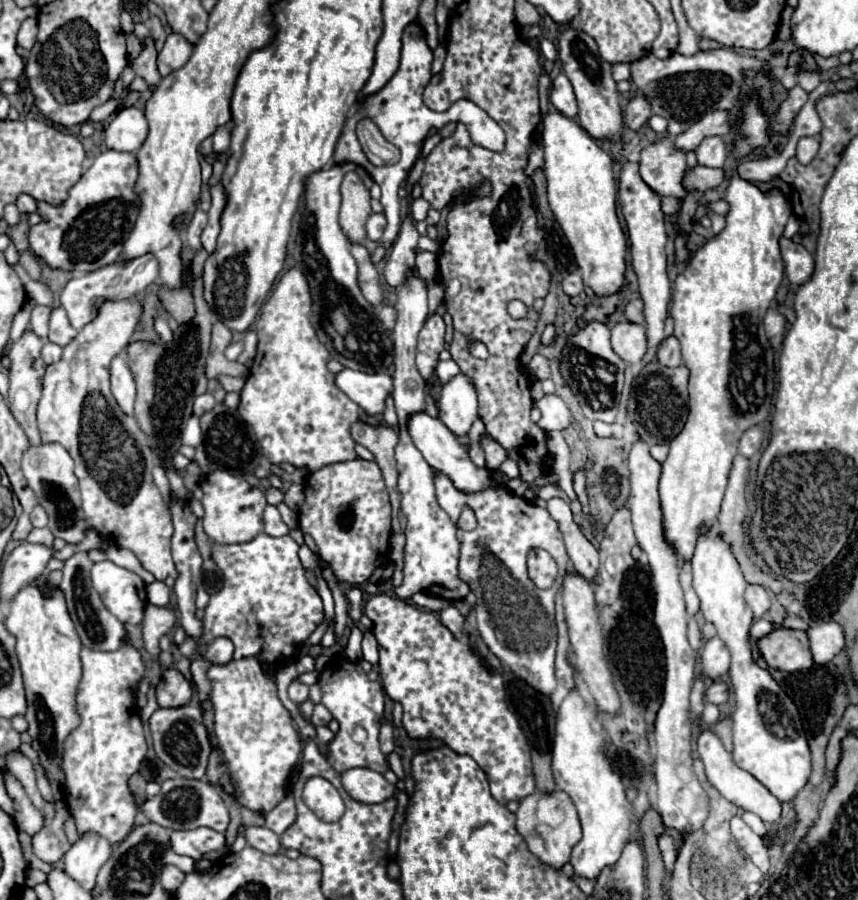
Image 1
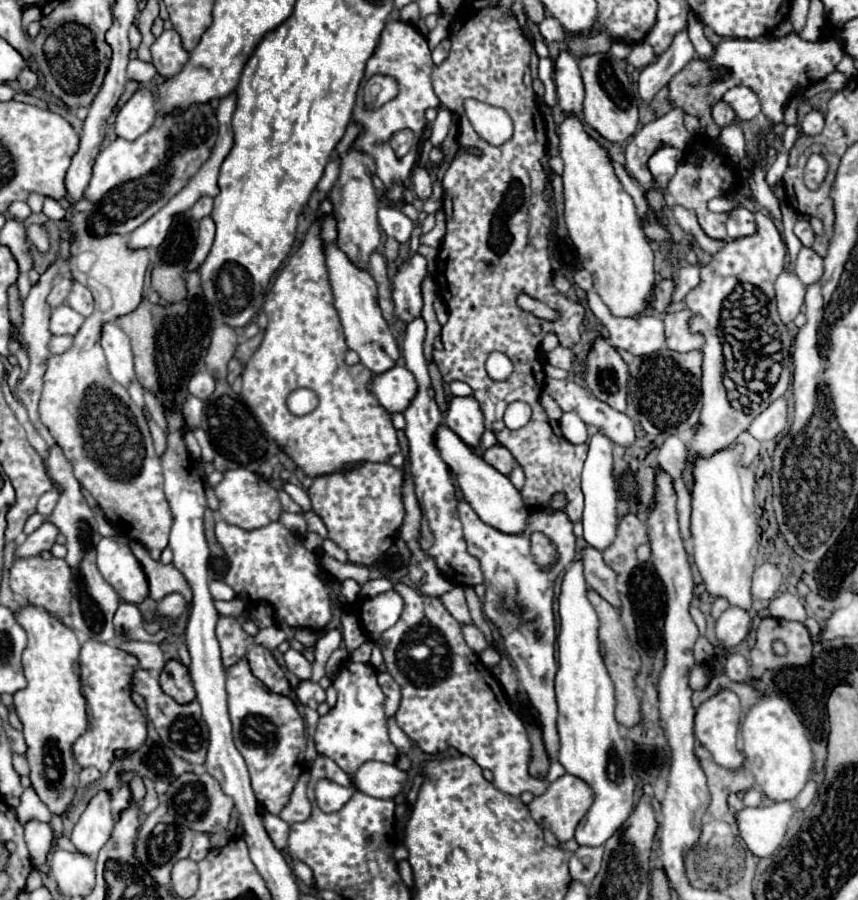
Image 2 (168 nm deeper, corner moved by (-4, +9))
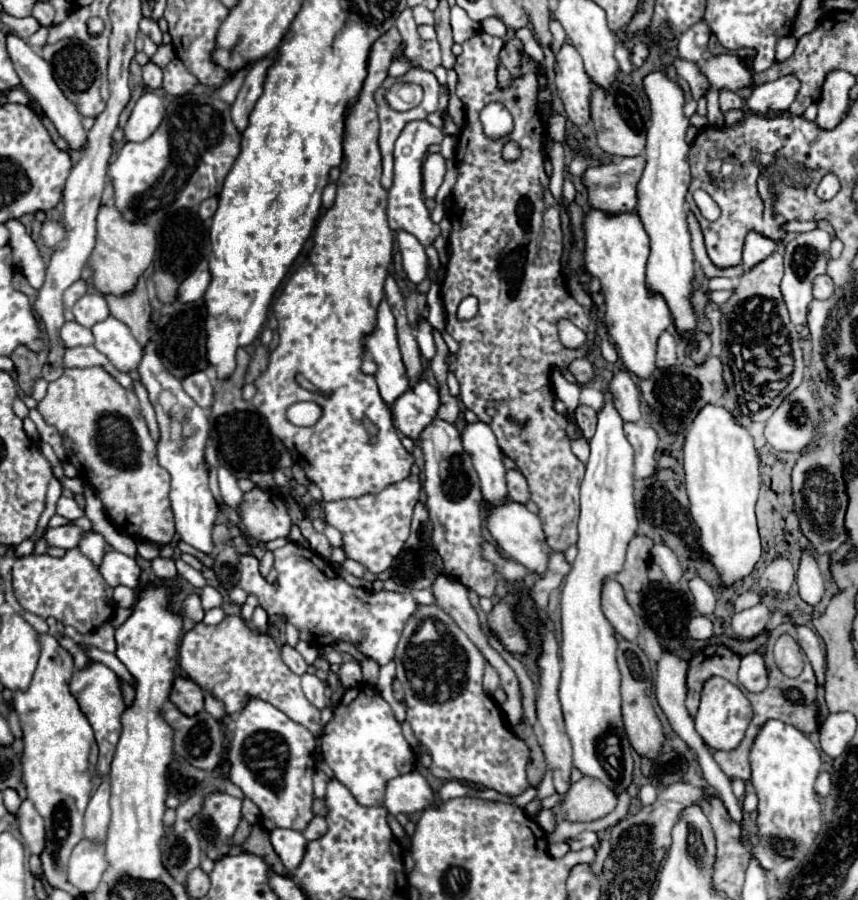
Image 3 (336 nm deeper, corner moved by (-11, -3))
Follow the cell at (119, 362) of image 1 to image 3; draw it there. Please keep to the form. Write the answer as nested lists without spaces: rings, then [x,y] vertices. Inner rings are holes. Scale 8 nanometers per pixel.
[[[108,315],[104,321],[92,327],[92,333],[94,333],[94,347],[102,351],[116,369],[126,373],[136,369],[136,363],[140,363],[142,347],[122,321]]]

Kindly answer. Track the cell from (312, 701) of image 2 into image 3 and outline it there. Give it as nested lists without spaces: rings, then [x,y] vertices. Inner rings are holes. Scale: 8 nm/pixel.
[[[304,673],[302,675],[302,689],[304,689],[304,695],[308,697],[308,701],[312,705],[316,705],[318,709],[326,707],[326,687],[316,675]]]

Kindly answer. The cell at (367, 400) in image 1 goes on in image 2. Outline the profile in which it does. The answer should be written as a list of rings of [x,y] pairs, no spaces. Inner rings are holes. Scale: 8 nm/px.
[[[395,365],[385,373],[373,375],[367,387],[389,413],[401,413],[417,391],[413,375],[403,365]]]

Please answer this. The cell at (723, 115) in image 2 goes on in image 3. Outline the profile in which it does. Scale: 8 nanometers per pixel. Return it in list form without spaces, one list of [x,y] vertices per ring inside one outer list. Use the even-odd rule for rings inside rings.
[[[720,89],[720,109],[728,111],[728,109],[742,109],[744,101],[738,97],[736,91],[730,89]]]

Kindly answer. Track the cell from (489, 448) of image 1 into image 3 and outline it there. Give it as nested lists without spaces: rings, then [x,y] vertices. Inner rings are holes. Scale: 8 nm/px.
[[[512,469],[512,471],[508,471],[506,479],[508,479],[508,491],[510,491],[512,501],[522,503],[522,505],[528,503],[530,491],[528,491],[528,483],[526,483],[524,475],[522,475],[518,469]]]

